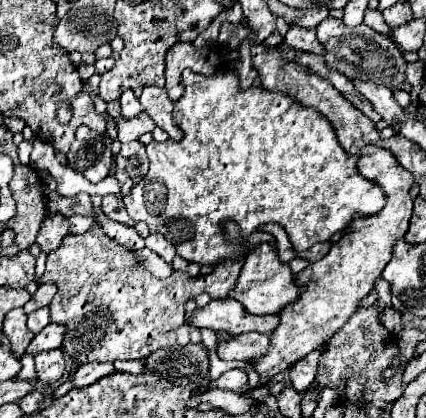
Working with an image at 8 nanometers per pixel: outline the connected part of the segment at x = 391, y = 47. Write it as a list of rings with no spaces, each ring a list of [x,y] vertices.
[[[326,17],[316,27],[316,37],[324,47],[324,53],[320,57],[326,61],[326,65],[330,69],[340,71],[348,79],[374,81],[376,85],[384,85],[392,91],[400,89],[406,83],[408,61],[404,59],[404,53],[400,51],[400,47],[388,35],[380,35],[364,23],[360,23],[356,27],[346,27],[340,19]]]

